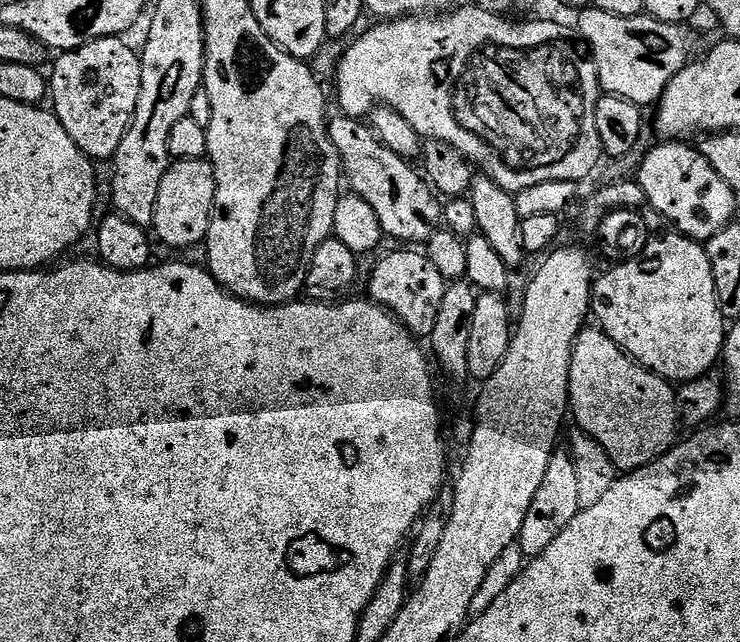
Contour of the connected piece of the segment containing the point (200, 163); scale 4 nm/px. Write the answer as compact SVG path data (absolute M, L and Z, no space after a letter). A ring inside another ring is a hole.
M207 159L178 160L169 163L166 174L162 178L162 186L158 186L158 202L151 227L156 228L157 238L172 248L192 248L195 244L203 245L208 239L208 231L212 225L212 210L215 207L216 172L211 163Z

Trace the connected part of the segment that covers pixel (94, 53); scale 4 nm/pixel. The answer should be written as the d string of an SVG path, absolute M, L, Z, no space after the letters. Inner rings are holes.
M103 36L101 40L91 40L89 44L83 44L81 48L59 53L55 57L56 65L53 66L52 72L50 71L51 107L62 122L66 134L74 138L76 145L93 162L111 161L115 157L118 146L122 146L122 138L128 133L138 106L142 86L140 57L137 49L132 49L126 41L127 39L118 36Z

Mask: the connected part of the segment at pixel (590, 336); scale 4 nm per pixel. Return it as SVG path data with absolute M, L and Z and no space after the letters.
M596 326L585 327L576 340L568 375L568 402L571 419L576 419L575 427L596 439L613 460L614 467L624 474L645 468L670 451L678 440L676 431L682 428L677 389L658 373L637 364Z

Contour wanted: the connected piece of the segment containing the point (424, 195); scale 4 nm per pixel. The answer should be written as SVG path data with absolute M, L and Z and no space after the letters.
M343 114L333 115L328 137L340 152L342 172L347 183L352 183L351 191L374 206L385 237L427 242L437 232L442 224L442 204L437 193L409 161L390 151L367 123Z

